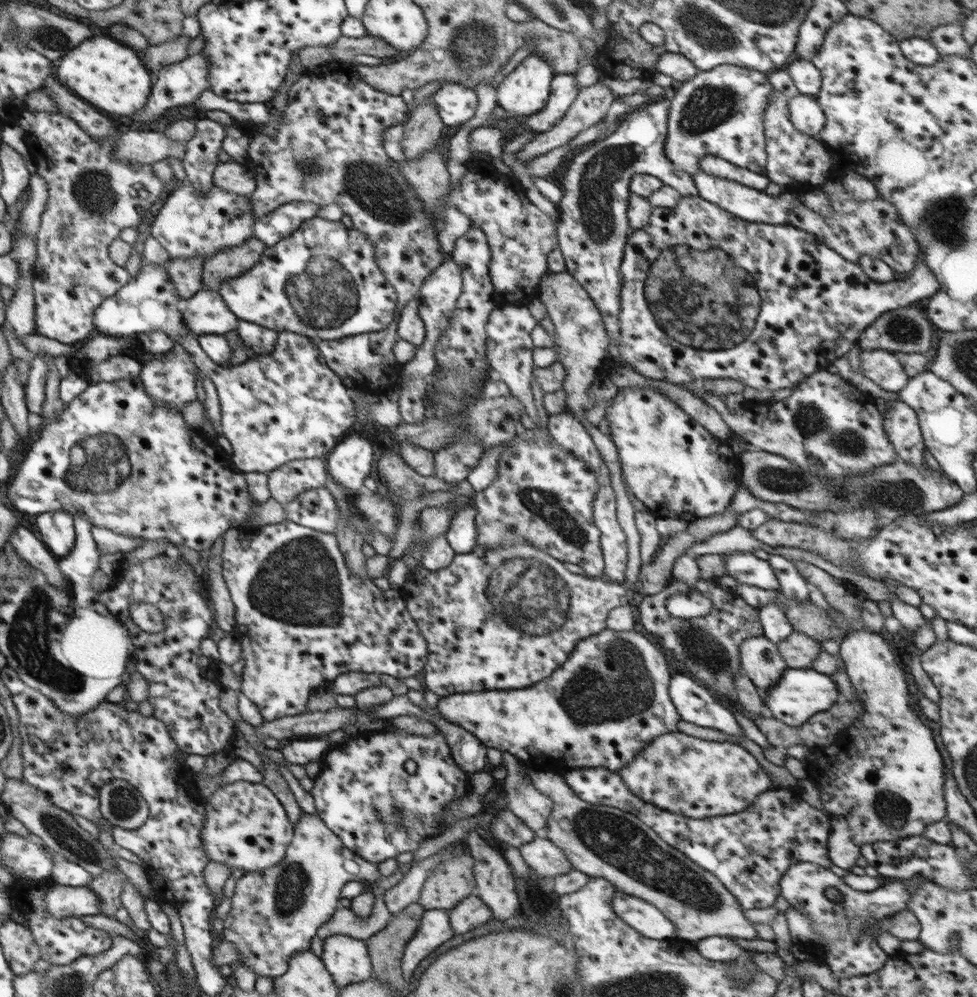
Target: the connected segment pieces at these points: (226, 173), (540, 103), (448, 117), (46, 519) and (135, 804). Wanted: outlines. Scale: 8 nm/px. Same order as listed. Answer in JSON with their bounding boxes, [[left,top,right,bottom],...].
[[212,162,256,197],[497,54,555,117],[431,82,478,126],[36,511,76,558],[100,779,150,830]]

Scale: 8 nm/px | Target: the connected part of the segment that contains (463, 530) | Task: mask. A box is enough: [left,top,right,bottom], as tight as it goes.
[445,502,477,554]

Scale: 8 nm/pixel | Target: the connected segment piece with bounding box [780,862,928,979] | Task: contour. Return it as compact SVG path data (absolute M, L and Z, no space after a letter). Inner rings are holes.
M801 862L788 867L782 875L780 895L790 902L793 909L806 912L814 930L822 934L822 940L809 940L800 945L812 950L812 954L817 957L815 961L826 964L835 979L850 979L881 970L890 957L878 946L877 939L870 935L862 935L861 929L864 926L874 926L874 922L880 924L886 916L898 914L900 910L906 909L912 891L924 881L928 881L928 878L918 874L918 878L915 875L912 879L900 879L883 884L876 890L864 892L850 887L829 868L813 862ZM828 886L834 886L841 892L841 901L834 902L826 897L825 890Z

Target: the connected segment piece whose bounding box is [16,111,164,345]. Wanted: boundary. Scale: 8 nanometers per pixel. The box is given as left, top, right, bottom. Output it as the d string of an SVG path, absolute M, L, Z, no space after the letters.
M26 111L16 124L25 132L25 143L37 167L37 174L48 183L48 200L38 227L36 243L36 263L31 272L33 276L33 296L35 297L35 330L64 344L79 344L92 336L96 312L102 302L107 301L134 278L126 265L118 266L110 258L110 244L120 236L124 228L137 227L144 212L162 194L164 182L154 176L150 164L130 164L115 158L118 138L126 130L114 128L108 139L98 139L90 135L75 119L60 112Z

